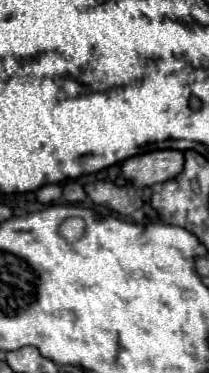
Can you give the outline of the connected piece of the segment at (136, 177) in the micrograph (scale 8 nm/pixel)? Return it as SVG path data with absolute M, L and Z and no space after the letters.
M152 150L122 162L122 174L138 188L172 180L184 170L184 154L180 150Z

